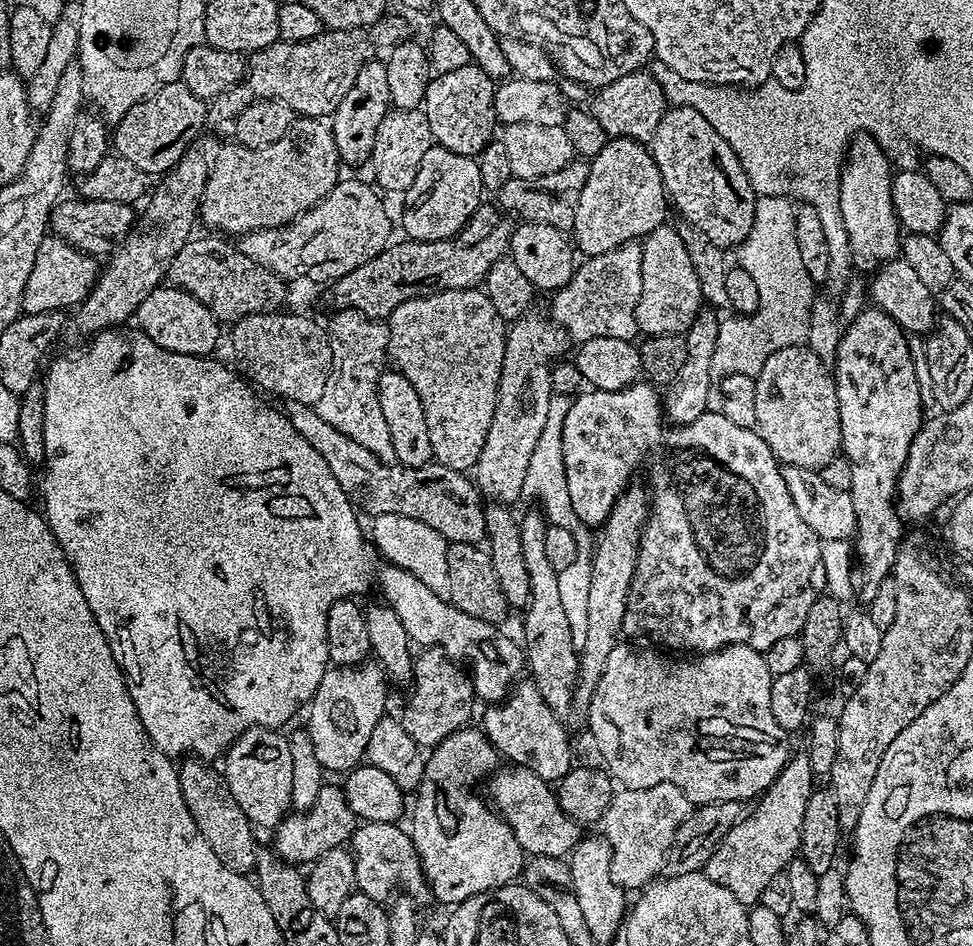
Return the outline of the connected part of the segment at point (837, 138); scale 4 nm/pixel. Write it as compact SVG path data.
M655 71L653 76L663 87L663 93L672 97L675 105L690 105L698 110L698 114L730 142L730 150L738 154L742 170L746 170L746 178L750 178L750 186L757 197L787 196L793 202L803 202L818 210L832 259L826 289L833 298L843 296L853 283L854 257L840 205L840 175L853 136L844 134L842 122L818 112L816 92L806 92L806 86L795 92L786 90L786 86L778 86L778 82L770 78L751 90L741 90L736 86L694 82L673 71L667 71L666 75L660 72Z

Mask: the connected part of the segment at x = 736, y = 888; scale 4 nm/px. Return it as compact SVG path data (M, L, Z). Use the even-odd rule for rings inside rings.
M807 751L793 755L788 765L778 774L778 778L759 797L758 803L749 811L748 817L718 842L714 854L710 854L710 862L706 875L718 886L726 886L734 898L738 898L745 906L757 903L779 872L785 871L791 860L797 859L802 838L802 818L806 818L806 802L810 802L810 794L814 790L814 777Z

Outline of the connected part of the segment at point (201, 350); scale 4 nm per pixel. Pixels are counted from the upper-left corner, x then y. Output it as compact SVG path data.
M171 286L155 288L149 294L146 302L138 306L134 324L139 331L146 334L146 338L150 338L150 342L162 346L162 350L205 358L215 353L212 351L220 340L220 328L222 329L221 321L214 314L210 314L206 306L202 306L190 293Z

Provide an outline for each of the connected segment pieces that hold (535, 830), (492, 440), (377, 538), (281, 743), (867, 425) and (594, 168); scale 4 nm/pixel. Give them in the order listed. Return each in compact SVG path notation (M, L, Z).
M507 767L506 772L495 777L492 784L492 800L497 812L512 827L512 833L529 857L559 856L567 857L575 850L576 844L582 839L581 825L564 813L564 810L549 781L538 778L525 768Z
M535 314L520 316L507 329L506 350L500 375L500 389L496 399L496 410L486 434L486 446L474 469L474 483L485 501L501 506L515 505L516 499L524 496L526 470L530 470L530 456L542 426L554 403L552 391L552 369L554 361L570 347L567 335L559 334L551 340L553 325Z
M382 514L371 521L370 538L377 551L387 562L414 574L420 582L425 583L438 598L450 601L450 577L447 575L446 554L449 543L445 537L417 519L403 518L402 515Z
M251 728L232 743L223 760L224 781L230 794L234 794L234 802L242 806L242 814L246 814L257 829L275 830L292 808L290 785L294 779L294 766L287 735L275 728Z
M865 307L854 319L847 321L840 333L834 375L838 394L838 418L842 426L840 447L842 455L850 462L850 486L856 515L854 552L859 566L852 569L852 594L855 603L860 603L857 604L860 606L874 602L880 587L889 583L896 554L905 539L905 521L898 511L900 475L908 461L910 446L926 419L924 400L920 397L920 380L916 377L916 364L917 357L912 355L912 344L904 329L878 307Z
M609 139L602 154L591 157L588 164L586 186L582 188L582 198L578 198L578 214L574 214L574 226L571 230L575 247L579 251L581 248L585 257L601 256L623 244L643 241L645 236L665 223L667 216L664 215L667 214L668 208L670 212L668 193L664 191L662 174L654 162L651 151L636 140Z

